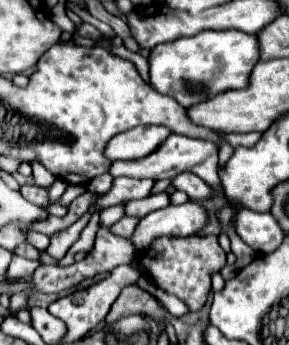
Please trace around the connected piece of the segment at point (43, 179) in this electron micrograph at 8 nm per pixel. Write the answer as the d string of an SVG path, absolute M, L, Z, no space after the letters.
M31 162L31 168L33 168L33 178L35 178L35 184L37 186L43 186L43 188L49 188L53 182L55 182L55 176L41 164L41 162Z

